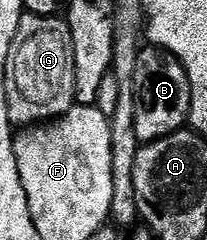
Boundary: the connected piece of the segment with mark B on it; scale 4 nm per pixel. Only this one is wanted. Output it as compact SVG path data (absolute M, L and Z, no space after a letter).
M160 47L142 48L137 64L137 110L135 135L138 142L158 141L186 128L191 111L191 83L174 53Z

